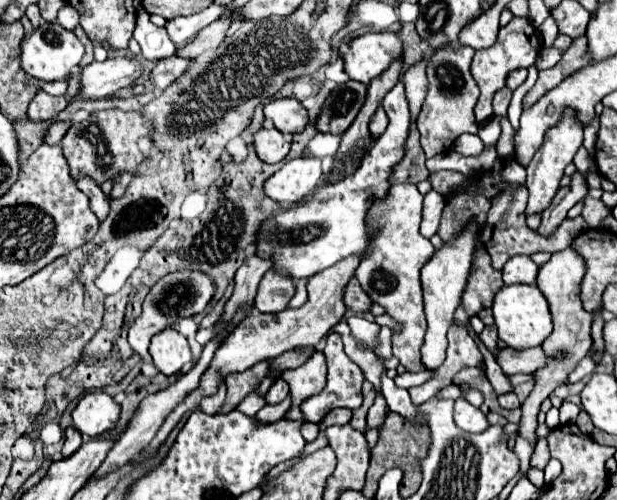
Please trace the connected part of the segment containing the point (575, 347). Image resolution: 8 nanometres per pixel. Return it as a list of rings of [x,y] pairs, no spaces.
[[[567,247],[563,251],[557,251],[551,255],[551,259],[539,269],[539,275],[537,275],[537,287],[541,289],[541,293],[545,295],[547,303],[549,303],[549,311],[551,311],[551,317],[553,317],[553,333],[543,341],[543,353],[547,357],[547,365],[543,365],[541,369],[537,369],[533,373],[535,377],[535,387],[533,391],[529,393],[529,397],[523,401],[521,405],[521,421],[519,421],[519,435],[525,437],[529,443],[537,443],[537,435],[535,435],[535,429],[537,429],[537,413],[539,413],[539,405],[543,399],[549,397],[549,393],[559,387],[561,383],[567,381],[569,373],[577,367],[577,363],[589,353],[591,349],[591,313],[587,313],[581,305],[581,297],[579,297],[579,291],[581,291],[581,281],[583,281],[583,275],[587,271],[587,263],[585,259],[573,249],[573,247]]]

